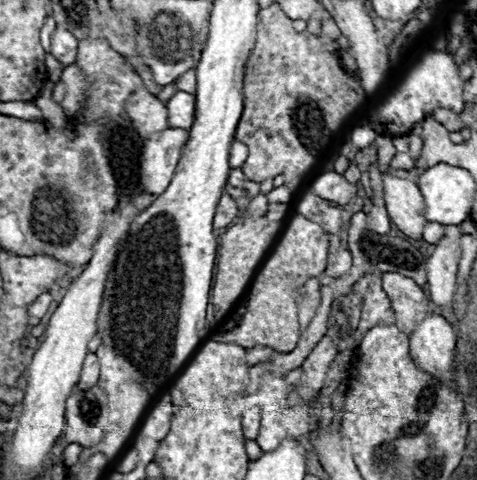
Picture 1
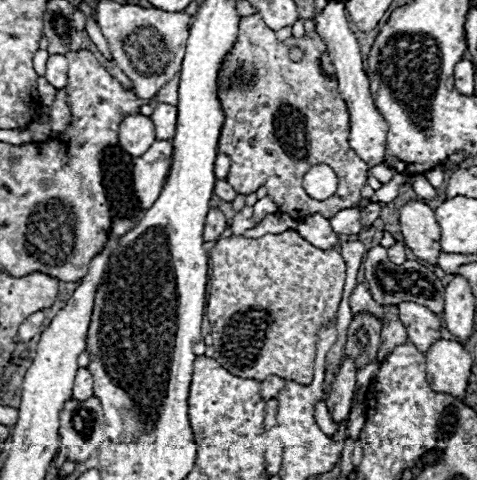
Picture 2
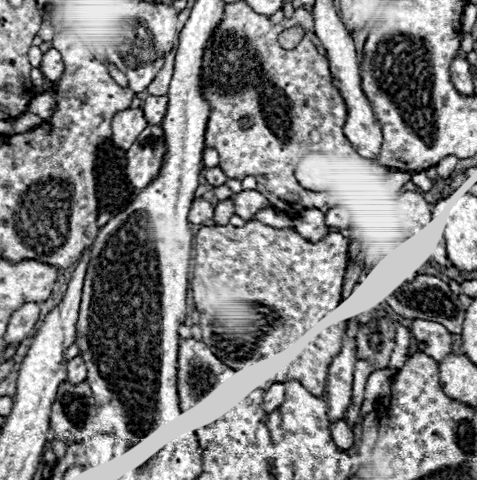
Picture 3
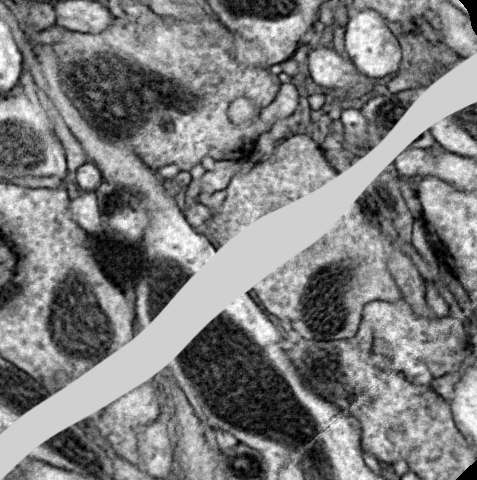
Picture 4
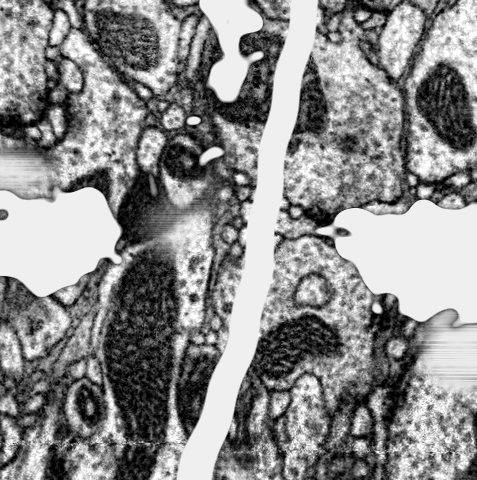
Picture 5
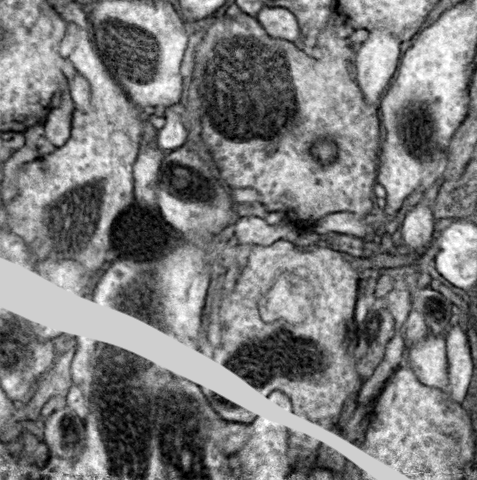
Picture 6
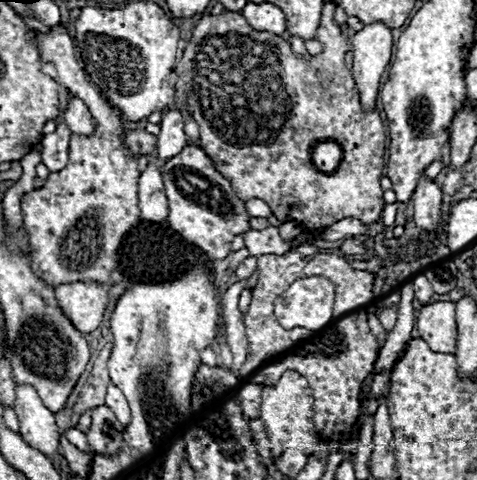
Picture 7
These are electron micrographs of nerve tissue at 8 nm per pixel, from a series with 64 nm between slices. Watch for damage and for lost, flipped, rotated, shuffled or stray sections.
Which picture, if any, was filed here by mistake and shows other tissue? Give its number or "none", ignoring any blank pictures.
none

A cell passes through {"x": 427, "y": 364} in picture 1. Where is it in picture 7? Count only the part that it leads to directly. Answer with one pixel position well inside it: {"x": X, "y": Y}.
{"x": 437, "y": 323}

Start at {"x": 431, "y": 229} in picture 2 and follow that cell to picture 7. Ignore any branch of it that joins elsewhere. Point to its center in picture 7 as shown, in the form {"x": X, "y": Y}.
{"x": 427, "y": 196}

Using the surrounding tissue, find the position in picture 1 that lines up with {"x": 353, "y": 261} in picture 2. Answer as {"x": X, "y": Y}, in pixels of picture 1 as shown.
{"x": 336, "y": 228}

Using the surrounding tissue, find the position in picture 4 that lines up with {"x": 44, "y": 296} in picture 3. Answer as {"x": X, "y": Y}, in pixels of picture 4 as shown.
{"x": 153, "y": 415}

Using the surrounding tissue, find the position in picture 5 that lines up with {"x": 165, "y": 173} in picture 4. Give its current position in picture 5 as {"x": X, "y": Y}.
{"x": 231, "y": 175}

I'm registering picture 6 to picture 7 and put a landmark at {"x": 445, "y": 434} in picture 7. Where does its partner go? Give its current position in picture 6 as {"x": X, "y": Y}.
{"x": 423, "y": 466}

